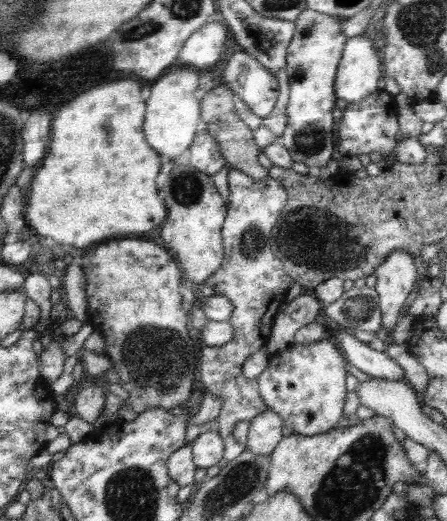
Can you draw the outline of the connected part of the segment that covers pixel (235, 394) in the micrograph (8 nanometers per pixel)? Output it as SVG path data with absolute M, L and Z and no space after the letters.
M234 167L229 172L228 182L232 207L223 228L226 262L207 284L214 288L217 295L229 297L234 302L235 312L230 321L235 326L237 335L225 346L201 347L199 374L206 390L223 400L223 411L218 418L217 428L226 442L226 458L234 461L245 449L245 445L235 436L237 424L250 422L267 410L259 383L256 379L245 378L243 364L251 354L269 343L271 334L274 334L275 314L279 313L283 302L287 301L287 289L293 281L283 271L283 265L273 254L270 245L273 227L289 200L286 187L282 184L267 186L266 179L255 180Z

